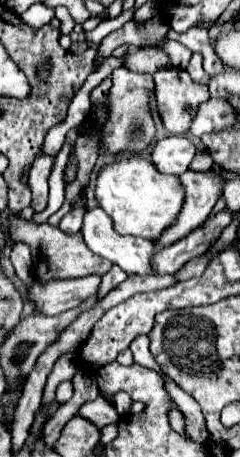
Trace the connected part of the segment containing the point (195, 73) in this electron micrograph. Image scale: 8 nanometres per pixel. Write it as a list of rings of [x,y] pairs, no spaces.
[[[194,53],[186,71],[190,73],[190,77],[196,81],[196,83],[208,83],[208,73],[202,69],[202,55],[200,53]]]

